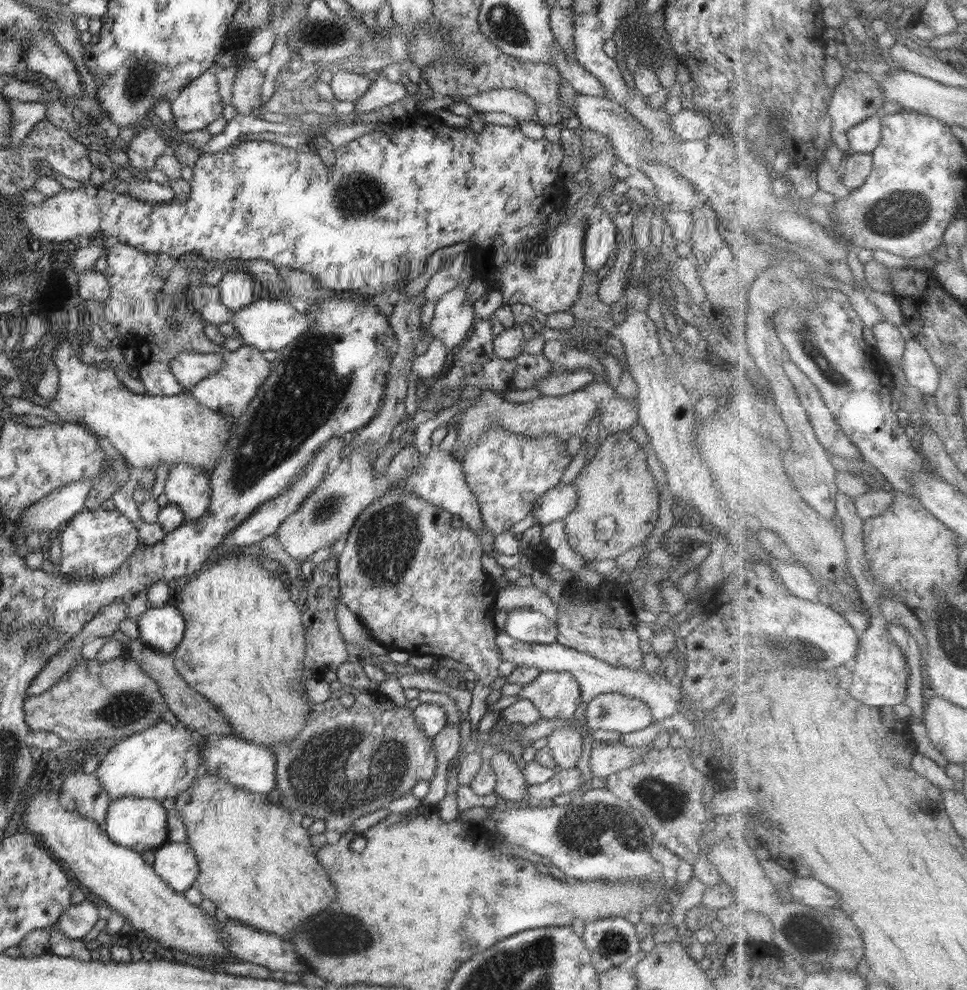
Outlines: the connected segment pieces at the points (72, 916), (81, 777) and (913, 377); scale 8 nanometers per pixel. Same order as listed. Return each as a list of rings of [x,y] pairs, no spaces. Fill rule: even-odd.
[[[86,898],[81,903],[73,904],[67,908],[54,927],[58,927],[66,937],[82,939],[94,928],[98,919],[96,900]]]
[[[70,773],[61,786],[73,810],[104,826],[111,797],[96,774]]]
[[[909,340],[904,356],[904,371],[909,383],[924,394],[937,395],[942,385],[943,373],[932,358],[931,352],[918,340]]]

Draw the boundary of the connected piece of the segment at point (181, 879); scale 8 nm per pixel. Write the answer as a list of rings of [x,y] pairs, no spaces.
[[[167,841],[155,852],[152,868],[176,892],[183,893],[197,881],[199,866],[188,843]]]

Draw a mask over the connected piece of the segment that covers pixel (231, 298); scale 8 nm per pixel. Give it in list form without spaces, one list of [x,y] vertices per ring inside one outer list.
[[[242,268],[228,271],[217,285],[224,307],[232,312],[248,308],[254,300],[255,279],[252,274]]]

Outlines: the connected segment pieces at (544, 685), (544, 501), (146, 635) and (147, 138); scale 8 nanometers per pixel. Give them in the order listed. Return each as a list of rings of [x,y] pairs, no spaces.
[[[544,671],[519,694],[530,700],[542,719],[570,721],[581,703],[581,688],[569,672]]]
[[[559,482],[554,488],[549,488],[535,500],[531,512],[540,526],[550,525],[565,519],[576,506],[578,495],[573,483]]]
[[[174,606],[150,607],[138,617],[140,639],[144,645],[170,654],[182,642],[185,620]]]
[[[158,126],[155,130],[140,130],[126,148],[129,166],[132,166],[138,172],[135,179],[148,180],[145,178],[146,172],[155,168],[159,156],[169,152],[167,142],[159,136],[157,130]]]

